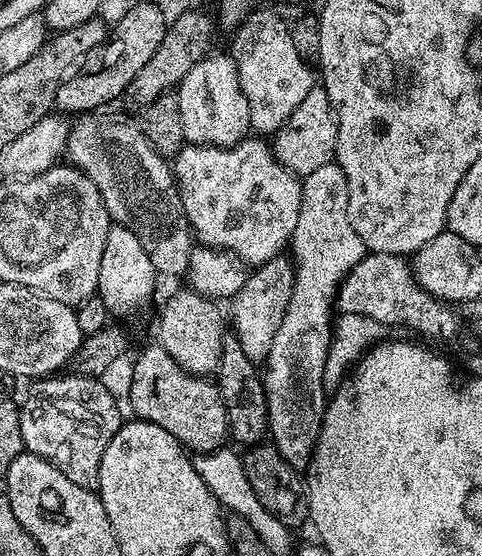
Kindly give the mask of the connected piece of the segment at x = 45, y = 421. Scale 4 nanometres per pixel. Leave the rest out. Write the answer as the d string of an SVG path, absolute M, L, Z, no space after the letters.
M52 375L46 379L36 380L34 382L35 394L27 402L22 402L19 418L21 419L23 448L26 452L53 463L53 467L57 467L57 471L61 471L61 475L73 479L73 483L77 483L77 487L95 491L99 487L101 455L105 455L105 447L109 447L109 439L113 439L113 435L117 435L121 424L119 405L115 402L114 395L103 386L102 380L82 375L63 376Z

